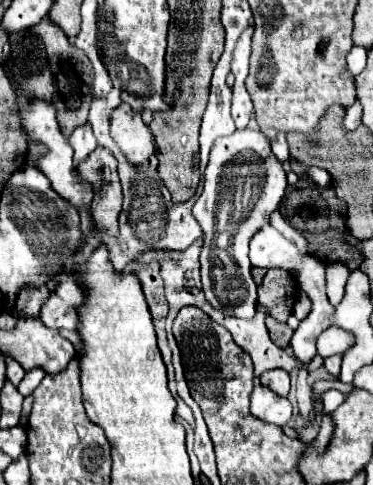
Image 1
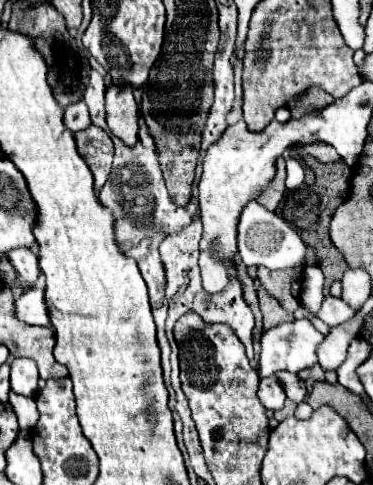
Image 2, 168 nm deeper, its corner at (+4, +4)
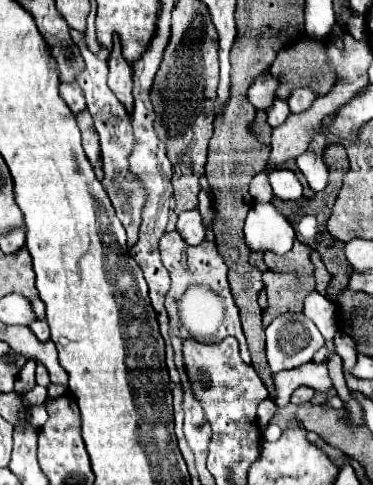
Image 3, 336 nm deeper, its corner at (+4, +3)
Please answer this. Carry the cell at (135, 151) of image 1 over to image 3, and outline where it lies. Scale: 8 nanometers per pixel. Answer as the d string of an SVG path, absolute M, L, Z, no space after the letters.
M115 36L115 46L109 54L109 88L113 90L113 94L119 98L119 102L125 106L127 112L131 112L133 108L133 78L131 78L131 66L127 64L127 60L123 60L121 48L119 48L119 38Z

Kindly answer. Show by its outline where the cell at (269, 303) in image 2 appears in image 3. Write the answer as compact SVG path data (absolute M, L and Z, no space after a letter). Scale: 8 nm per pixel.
M263 272L263 282L269 296L269 308L263 312L263 326L269 326L273 318L287 312L303 312L303 300L315 290L313 276L295 276L279 272Z

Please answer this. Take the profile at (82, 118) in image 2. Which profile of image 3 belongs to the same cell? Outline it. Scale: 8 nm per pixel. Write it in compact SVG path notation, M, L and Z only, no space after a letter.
M77 82L61 84L59 90L61 90L61 98L67 102L67 106L71 108L73 114L77 114L77 112L81 112L85 108L85 96L83 96L83 92L81 92Z

